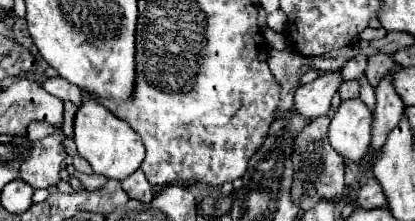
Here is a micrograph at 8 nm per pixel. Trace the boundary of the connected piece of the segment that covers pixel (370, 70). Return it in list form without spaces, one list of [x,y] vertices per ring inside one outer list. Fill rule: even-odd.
[[[376,54],[368,58],[368,68],[366,68],[366,78],[370,82],[370,86],[378,86],[378,82],[390,72],[394,70],[394,60],[390,58],[390,54]]]

